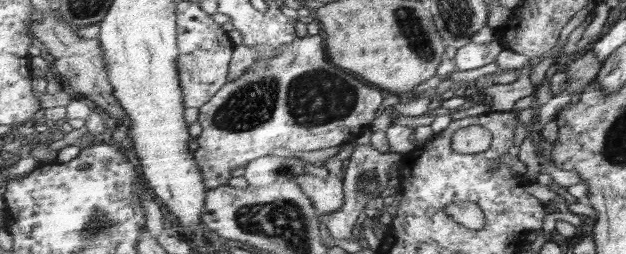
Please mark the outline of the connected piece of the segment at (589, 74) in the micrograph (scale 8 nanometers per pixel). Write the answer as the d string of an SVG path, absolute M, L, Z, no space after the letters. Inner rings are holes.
M588 51L578 59L575 59L564 71L568 75L566 75L566 88L561 93L569 90L571 92L579 92L581 95L588 84L596 81L600 70L605 64L605 62L598 62L596 59L598 59L598 56L596 56L596 52L592 51Z

